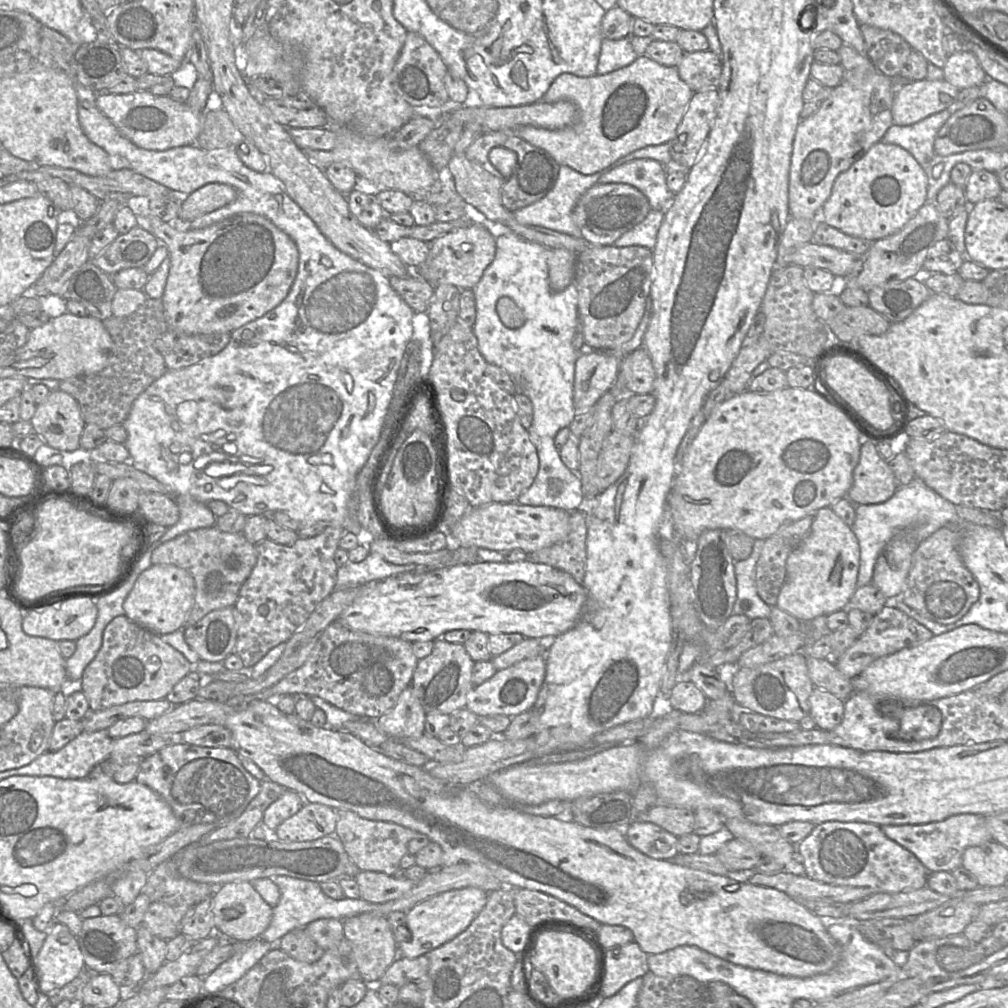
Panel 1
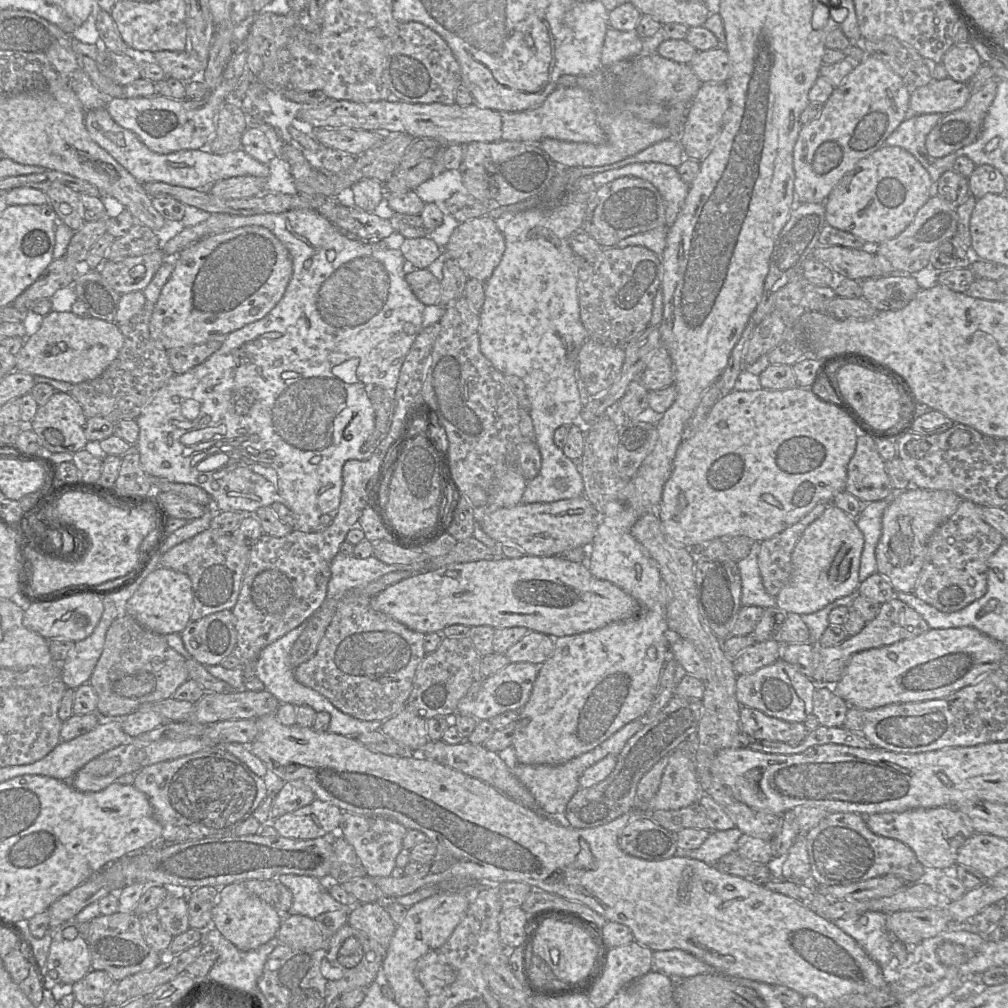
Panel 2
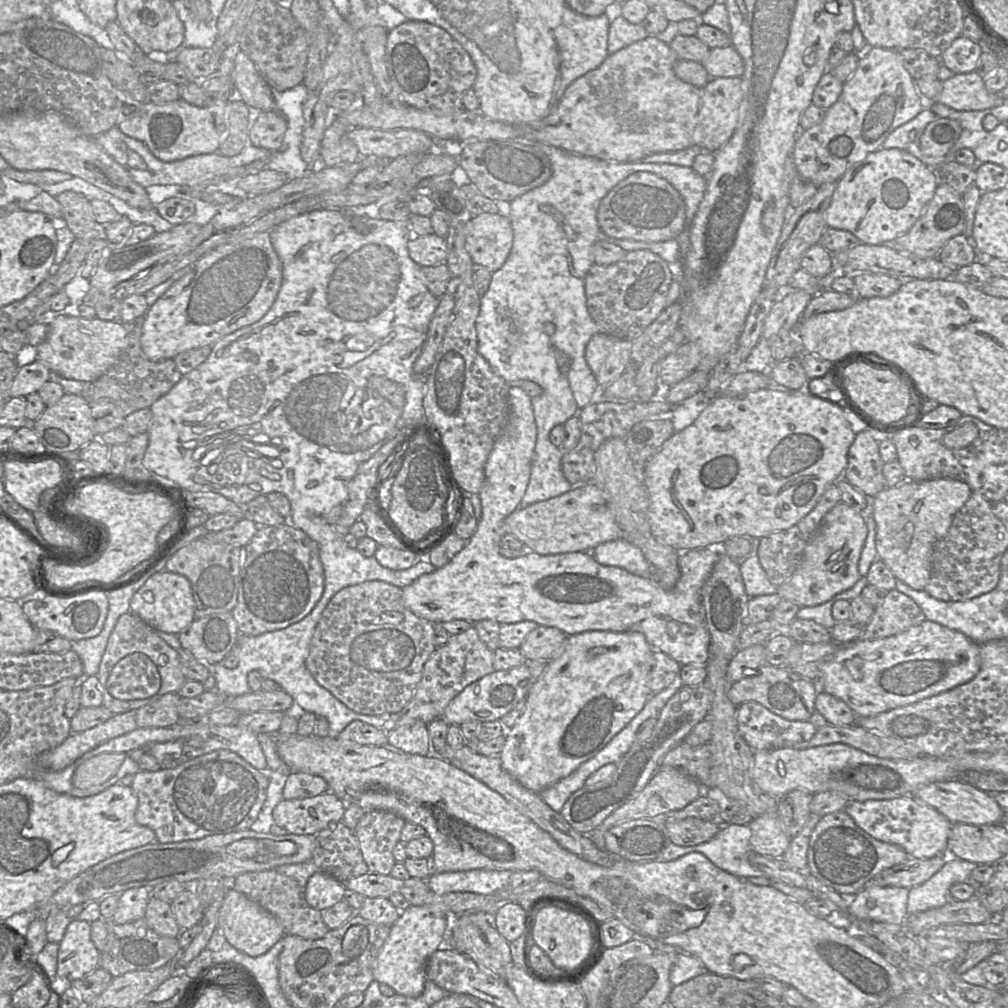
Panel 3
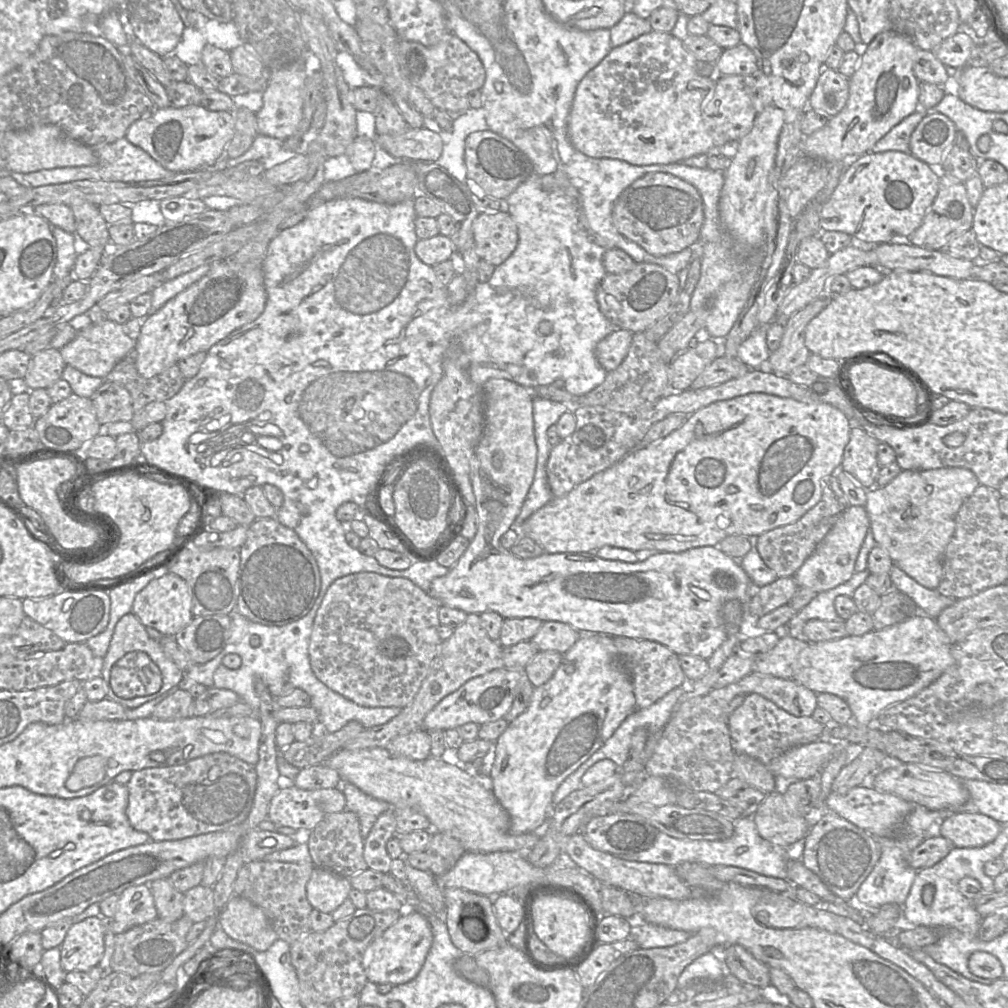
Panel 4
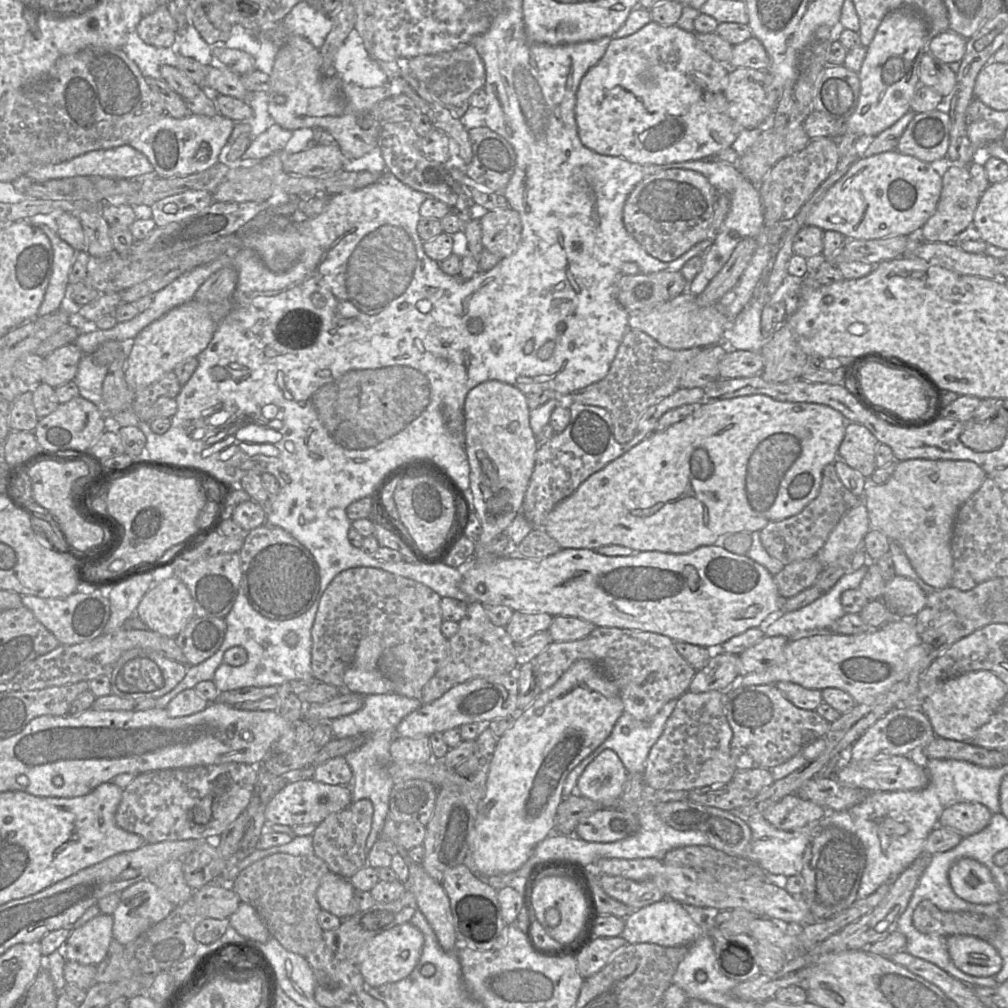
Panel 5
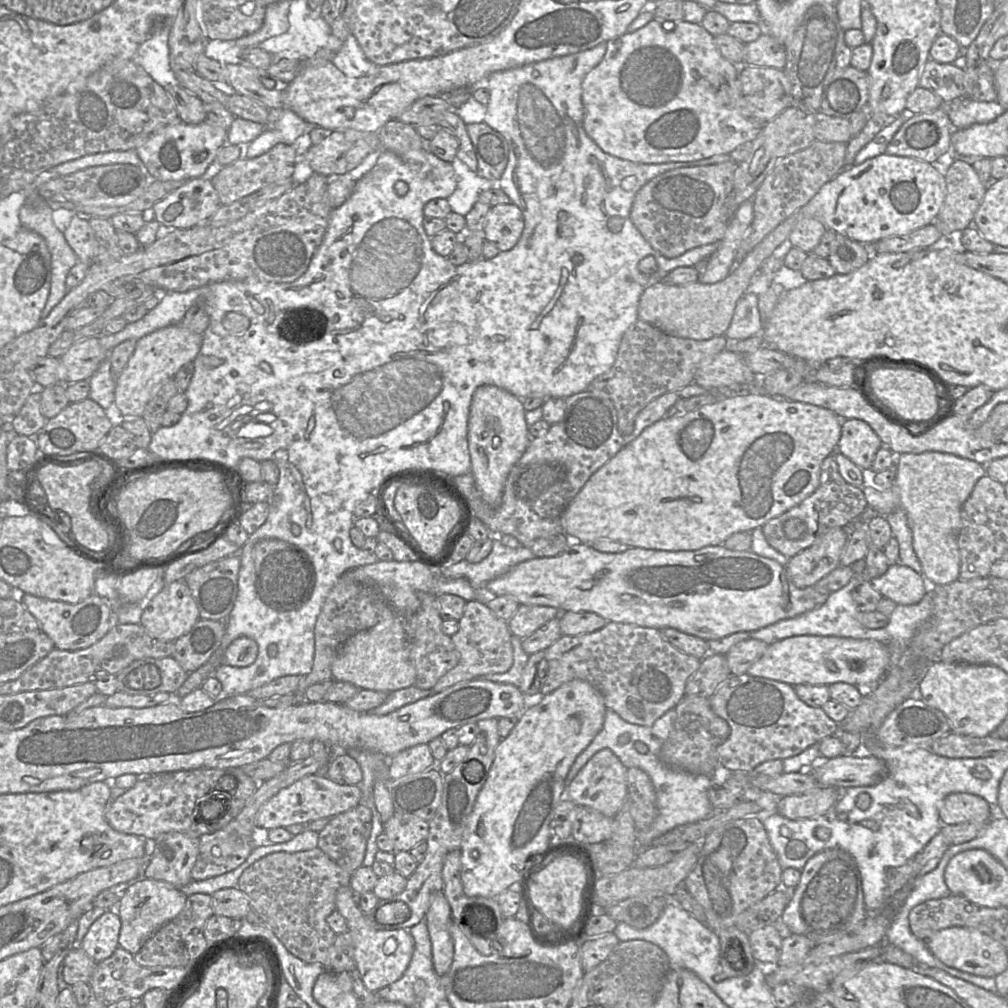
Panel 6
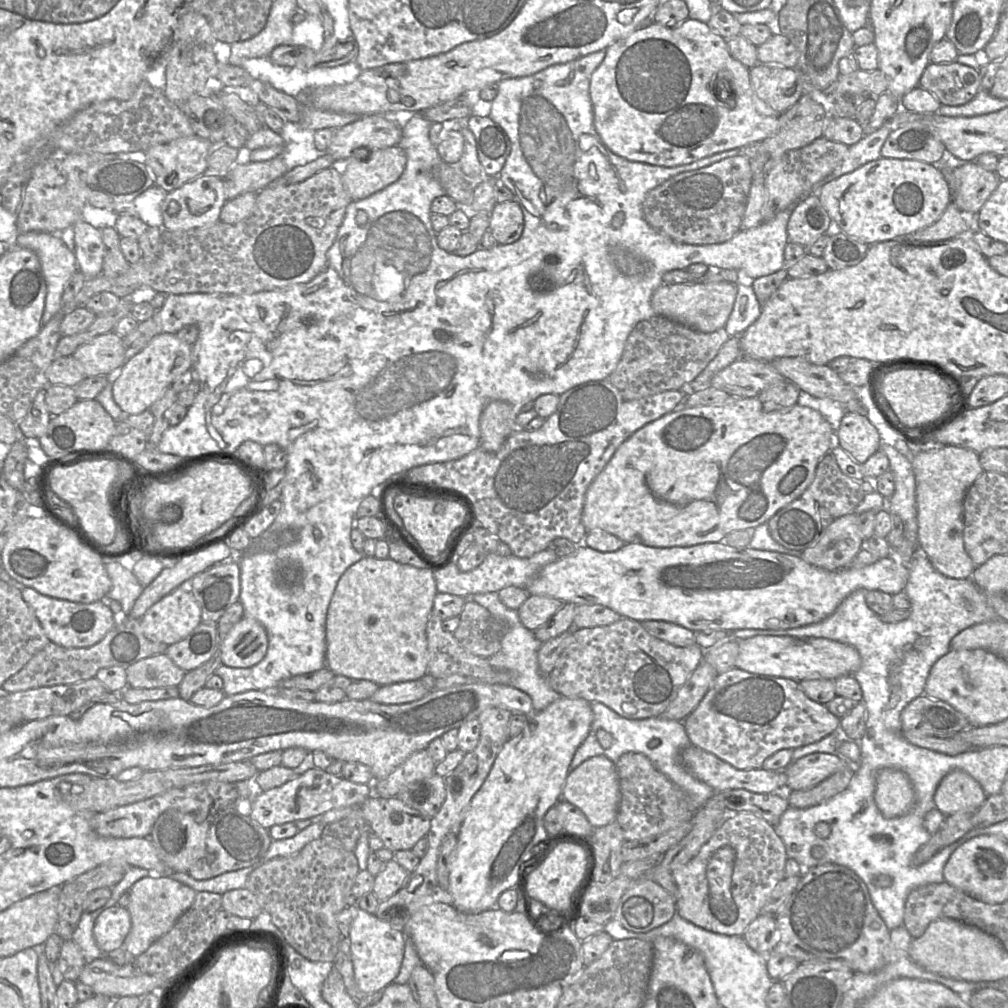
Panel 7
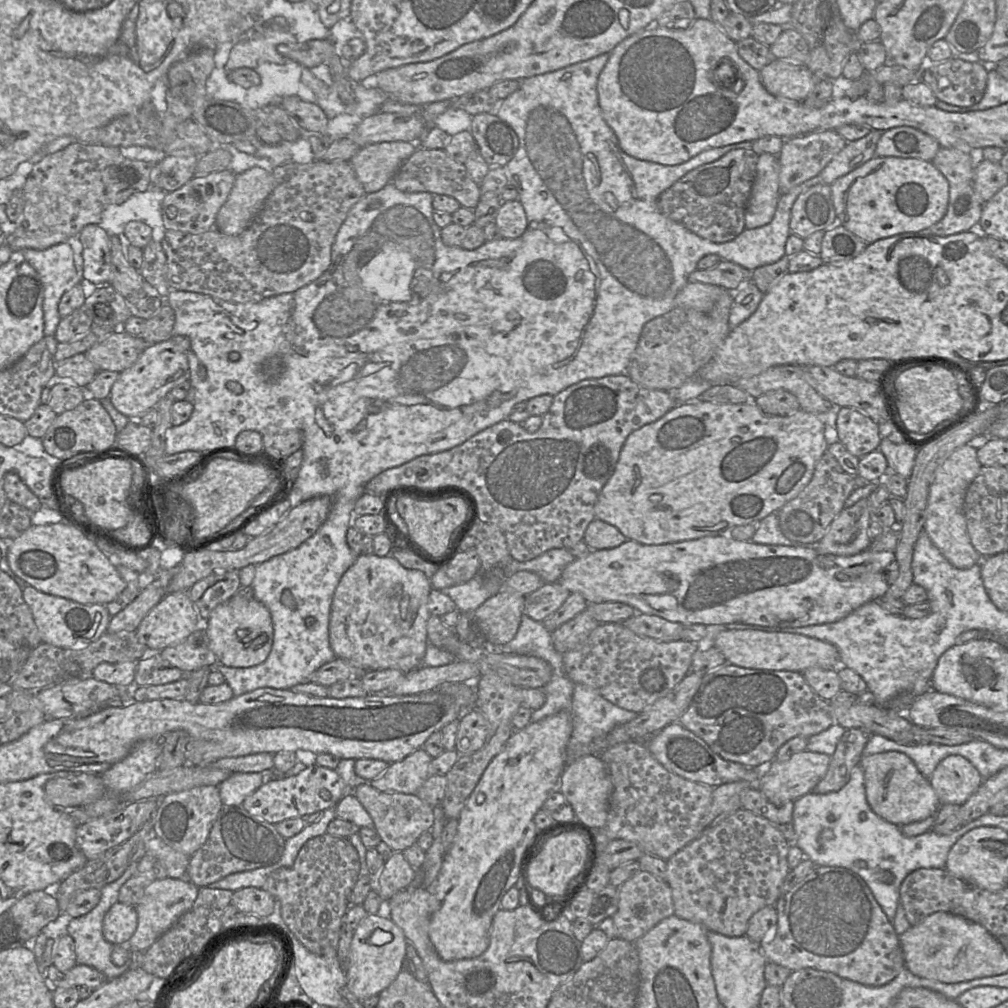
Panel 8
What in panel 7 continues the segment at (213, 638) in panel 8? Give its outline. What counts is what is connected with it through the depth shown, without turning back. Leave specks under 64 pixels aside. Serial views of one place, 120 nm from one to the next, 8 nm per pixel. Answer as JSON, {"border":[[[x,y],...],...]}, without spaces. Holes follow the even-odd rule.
{"border":[[[243,617],[227,633],[221,644],[222,664],[247,668],[259,663],[267,653],[268,636],[261,623]]]}

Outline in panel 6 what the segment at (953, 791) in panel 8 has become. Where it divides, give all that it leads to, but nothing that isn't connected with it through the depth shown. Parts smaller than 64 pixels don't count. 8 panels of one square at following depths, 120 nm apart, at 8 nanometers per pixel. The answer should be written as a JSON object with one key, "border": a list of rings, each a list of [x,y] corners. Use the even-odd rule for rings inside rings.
{"border":[[[952,793],[941,803],[939,818],[943,825],[985,824],[992,818],[992,812],[989,803],[980,796]]]}

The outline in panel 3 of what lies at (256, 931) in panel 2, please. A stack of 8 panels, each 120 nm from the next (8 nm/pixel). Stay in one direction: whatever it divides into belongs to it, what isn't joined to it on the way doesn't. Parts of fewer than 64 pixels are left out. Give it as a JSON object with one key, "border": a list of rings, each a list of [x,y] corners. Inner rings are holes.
{"border":[[[233,888],[224,897],[217,926],[233,947],[251,957],[265,954],[284,937],[284,928],[275,916]]]}

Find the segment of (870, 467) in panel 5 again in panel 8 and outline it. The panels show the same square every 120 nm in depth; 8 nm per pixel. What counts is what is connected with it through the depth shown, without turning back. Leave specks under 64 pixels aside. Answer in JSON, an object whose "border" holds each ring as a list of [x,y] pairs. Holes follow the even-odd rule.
{"border":[[[841,407],[837,415],[836,430],[839,441],[858,458],[879,450],[881,426],[859,409]]]}

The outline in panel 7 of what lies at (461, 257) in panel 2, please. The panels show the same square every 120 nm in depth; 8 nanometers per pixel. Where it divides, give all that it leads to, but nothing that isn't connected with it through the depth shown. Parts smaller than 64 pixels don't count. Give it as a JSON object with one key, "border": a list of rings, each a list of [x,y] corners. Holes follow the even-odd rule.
{"border":[[[497,202],[490,213],[489,230],[501,245],[519,240],[524,230],[524,216],[518,202]]]}

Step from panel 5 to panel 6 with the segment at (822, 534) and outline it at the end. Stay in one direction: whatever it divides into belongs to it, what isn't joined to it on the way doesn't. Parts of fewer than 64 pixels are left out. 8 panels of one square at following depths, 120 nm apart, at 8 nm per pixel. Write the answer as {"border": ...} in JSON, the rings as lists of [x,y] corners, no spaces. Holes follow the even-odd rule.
{"border":[[[834,455],[827,456],[821,464],[818,488],[800,504],[770,519],[762,526],[767,542],[783,555],[792,558],[810,547],[819,537],[833,527],[850,528],[867,507],[860,487],[847,483],[838,470]]]}

